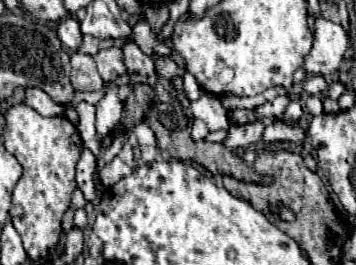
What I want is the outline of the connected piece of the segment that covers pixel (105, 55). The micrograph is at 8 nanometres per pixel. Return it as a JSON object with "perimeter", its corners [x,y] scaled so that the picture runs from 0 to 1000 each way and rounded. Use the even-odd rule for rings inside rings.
{"perimeter":[[[317,174],[301,189],[278,189],[267,226],[272,226],[272,257],[278,257],[289,309],[317,309],[334,294],[334,234],[340,234],[340,287],[357,272],[346,211],[340,211],[340,181]]]}

